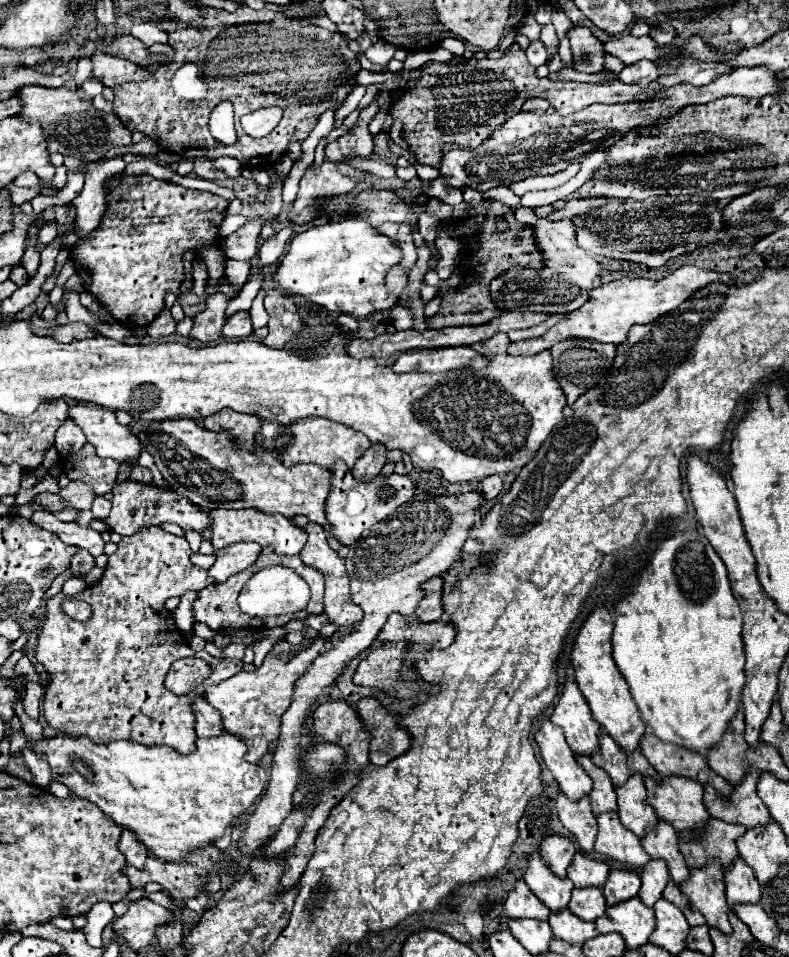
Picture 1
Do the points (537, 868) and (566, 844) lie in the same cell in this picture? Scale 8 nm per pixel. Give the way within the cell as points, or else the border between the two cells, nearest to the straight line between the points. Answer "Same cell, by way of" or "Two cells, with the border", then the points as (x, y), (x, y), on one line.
Two cells, with the border (539, 849), (541, 849), (541, 857), (543, 857), (543, 859), (546, 862), (548, 862), (549, 869), (552, 869), (553, 873), (557, 877), (567, 877)

